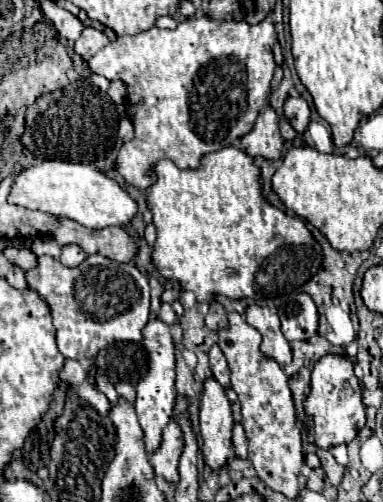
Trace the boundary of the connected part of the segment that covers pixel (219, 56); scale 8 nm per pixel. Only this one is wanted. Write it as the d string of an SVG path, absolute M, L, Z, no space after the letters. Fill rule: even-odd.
M208 16L188 18L174 30L150 28L134 36L120 36L98 54L92 56L90 70L108 80L122 80L128 90L128 118L134 124L134 138L122 144L116 160L116 170L122 178L136 186L148 188L152 178L148 170L162 158L172 160L178 168L194 168L208 152L218 152L232 146L238 138L248 134L256 116L268 106L270 80L274 76L272 46L276 44L274 24L262 20L256 26L246 22L214 22Z

